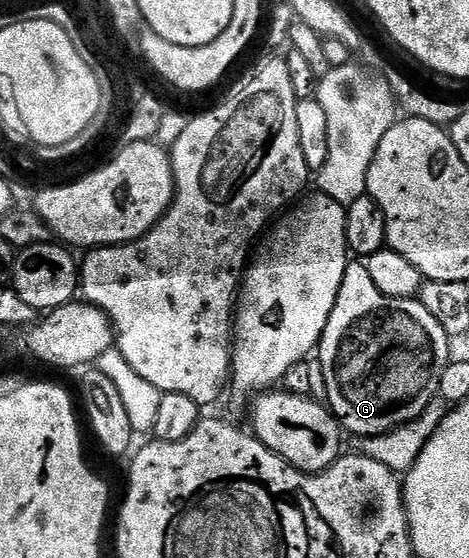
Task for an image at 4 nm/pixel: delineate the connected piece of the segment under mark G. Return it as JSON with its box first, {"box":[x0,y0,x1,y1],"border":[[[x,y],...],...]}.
{"box":[318,262,453,437],"border":[[[349,262],[346,273],[342,277],[342,285],[338,289],[338,297],[334,301],[334,309],[326,321],[326,329],[322,333],[318,348],[318,358],[325,378],[326,393],[329,394],[327,406],[332,414],[335,415],[337,423],[347,434],[349,431],[350,434],[356,435],[355,437],[367,437],[369,435],[381,435],[417,419],[426,409],[426,405],[430,405],[430,401],[439,396],[440,378],[446,369],[446,365],[450,362],[450,356],[453,354],[453,352],[451,353],[452,347],[448,343],[451,342],[446,329],[442,329],[442,325],[438,325],[438,321],[430,313],[430,309],[426,309],[426,305],[422,305],[419,298],[399,299],[398,297],[386,297],[386,293],[382,293],[382,289],[378,289],[378,285],[374,285],[374,280],[370,277],[367,266],[363,262]]]}

